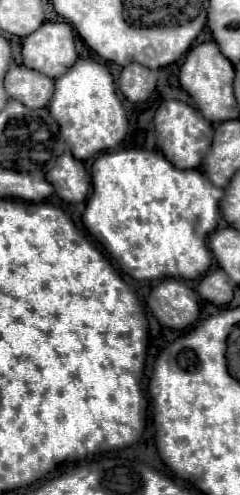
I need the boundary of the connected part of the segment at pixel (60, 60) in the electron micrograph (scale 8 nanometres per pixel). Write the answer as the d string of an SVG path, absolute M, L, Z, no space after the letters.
M45 21L35 33L23 39L23 65L35 69L47 77L61 77L77 61L77 51L73 43L73 29L63 21Z

